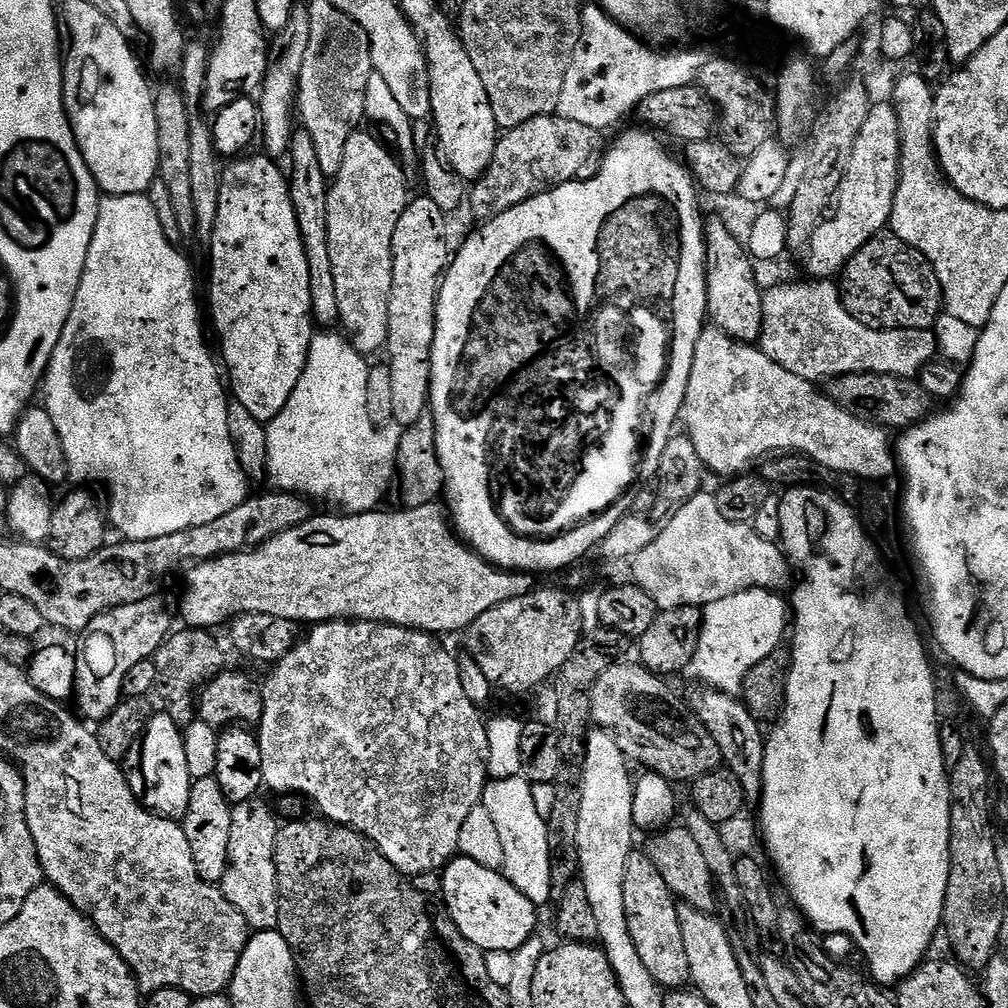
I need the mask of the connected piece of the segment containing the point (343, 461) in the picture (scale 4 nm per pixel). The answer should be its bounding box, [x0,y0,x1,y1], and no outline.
[275,330,400,514]

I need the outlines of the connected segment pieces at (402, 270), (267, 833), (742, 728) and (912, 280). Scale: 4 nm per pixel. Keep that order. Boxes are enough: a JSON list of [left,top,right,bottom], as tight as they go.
[[386,194,450,429],[222,798,282,931],[690,687,765,805],[838,234,942,329]]

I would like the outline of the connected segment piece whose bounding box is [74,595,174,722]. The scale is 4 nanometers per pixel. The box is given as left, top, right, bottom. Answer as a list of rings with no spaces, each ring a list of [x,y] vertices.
[[[155,595],[142,602],[120,604],[94,618],[94,622],[84,629],[80,652],[75,653],[74,701],[80,707],[79,715],[85,721],[102,721],[119,706],[124,696],[126,673],[133,666],[138,666],[138,662],[153,659],[173,631],[172,616],[160,599],[159,595]]]

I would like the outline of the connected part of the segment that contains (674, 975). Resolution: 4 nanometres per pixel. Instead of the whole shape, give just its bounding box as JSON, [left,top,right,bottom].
[624,850,690,989]

